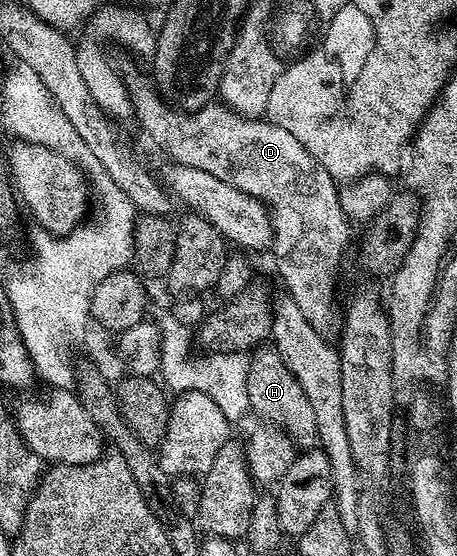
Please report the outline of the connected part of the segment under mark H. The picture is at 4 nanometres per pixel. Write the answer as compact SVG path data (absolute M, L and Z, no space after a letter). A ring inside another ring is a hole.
M273 347L265 348L258 348L249 362L247 393L252 412L270 424L281 426L295 441L314 440L317 434L314 405L277 350Z

